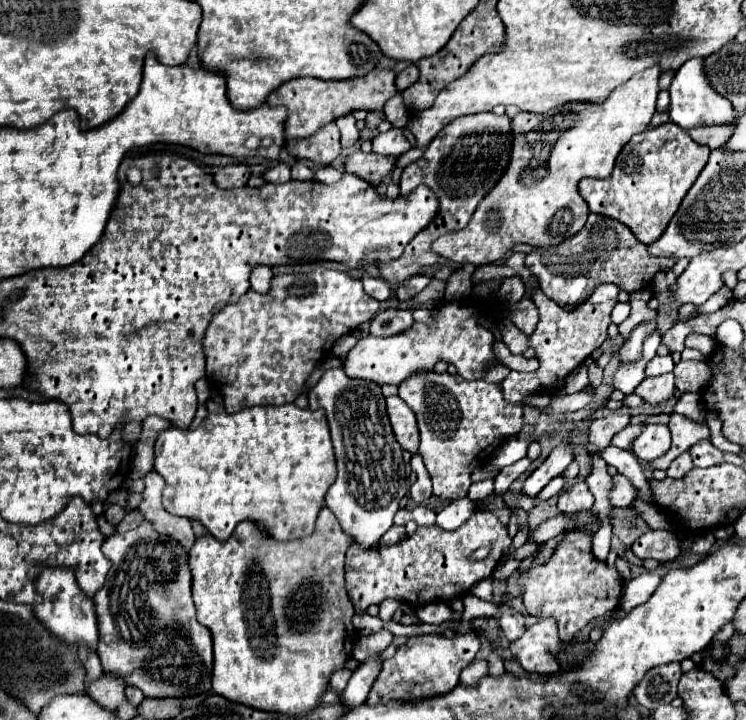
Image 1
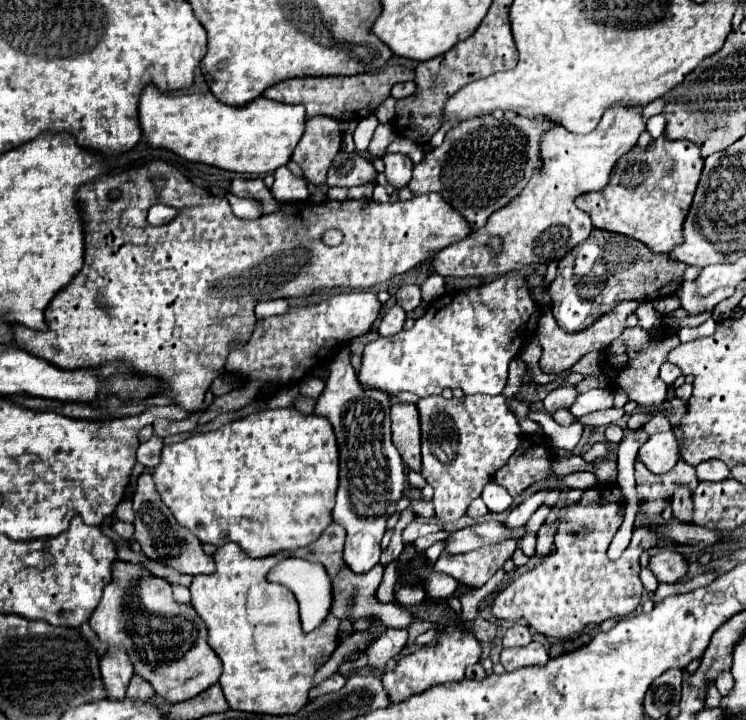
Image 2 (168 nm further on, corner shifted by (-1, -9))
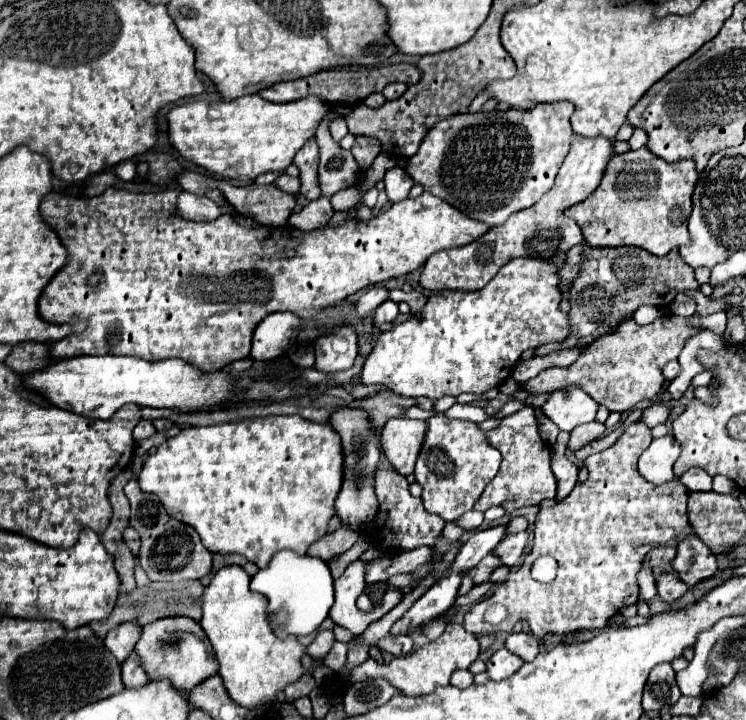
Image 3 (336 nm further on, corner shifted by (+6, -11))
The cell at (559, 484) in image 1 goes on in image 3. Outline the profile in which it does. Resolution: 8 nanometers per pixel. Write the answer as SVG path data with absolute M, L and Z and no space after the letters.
M527 530L517 532L517 534L507 535L493 550L493 552L497 552L497 556L501 556L503 564L507 564L507 566L515 566L521 562L525 546L527 546L527 540L529 540L529 532Z

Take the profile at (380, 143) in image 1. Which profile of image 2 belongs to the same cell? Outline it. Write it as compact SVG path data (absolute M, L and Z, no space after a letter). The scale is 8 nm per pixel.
M386 154L384 156L384 166L386 166L386 178L394 188L404 188L410 178L412 178L412 160L404 154Z

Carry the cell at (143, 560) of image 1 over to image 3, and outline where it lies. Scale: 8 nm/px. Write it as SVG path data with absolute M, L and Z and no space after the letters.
M185 616L161 618L153 624L145 624L141 628L141 638L135 644L135 654L139 664L147 672L149 680L167 678L171 686L179 692L191 692L197 684L217 674L217 660L213 656L209 638L205 636L199 622Z

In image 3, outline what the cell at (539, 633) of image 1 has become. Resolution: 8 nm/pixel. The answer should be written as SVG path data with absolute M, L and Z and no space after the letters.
M501 648L487 662L487 674L491 680L503 680L515 674L521 666L523 666L523 660L519 656L511 654L507 648Z

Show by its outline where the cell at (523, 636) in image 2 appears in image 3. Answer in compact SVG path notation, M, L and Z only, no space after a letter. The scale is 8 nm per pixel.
M511 632L505 640L505 648L513 654L517 654L519 658L523 658L525 662L531 662L537 652L539 652L539 640L533 634L525 634L525 632Z

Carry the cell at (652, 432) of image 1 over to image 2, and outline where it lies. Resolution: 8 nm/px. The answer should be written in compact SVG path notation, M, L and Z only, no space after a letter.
M668 430L650 436L650 440L640 448L640 460L654 474L664 474L672 470L672 466L676 466L676 462L680 460L674 432Z

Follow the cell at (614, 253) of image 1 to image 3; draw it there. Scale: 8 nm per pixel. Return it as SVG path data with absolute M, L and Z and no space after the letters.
M583 244L583 262L579 264L579 274L569 288L571 310L567 316L571 332L563 340L563 348L587 346L599 336L613 332L625 314L633 314L639 306L651 304L663 308L673 302L677 292L695 288L699 288L699 282L693 276L693 268L679 258L677 250L659 258L635 246L593 248Z

